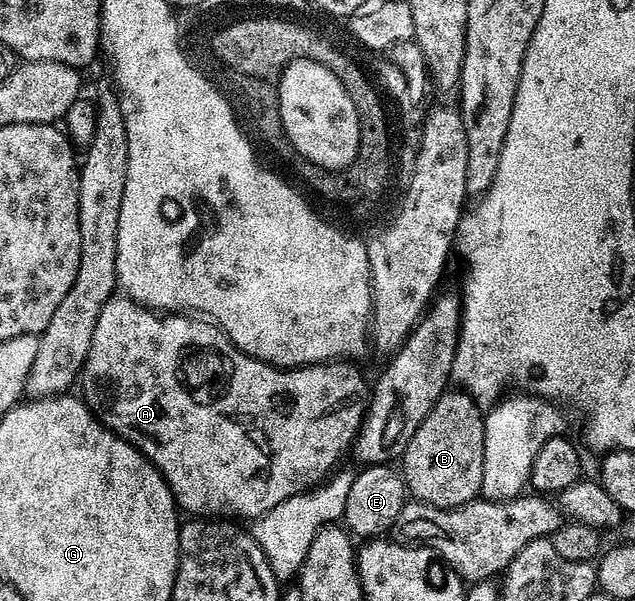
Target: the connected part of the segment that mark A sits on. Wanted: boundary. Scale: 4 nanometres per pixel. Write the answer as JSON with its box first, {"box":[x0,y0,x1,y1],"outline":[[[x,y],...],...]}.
{"box":[84,297,372,521],"outline":[[[115,297],[110,302],[104,305],[104,309],[100,313],[100,321],[96,325],[94,330],[94,343],[90,347],[90,357],[84,368],[86,379],[86,395],[84,394],[85,402],[91,405],[97,405],[102,398],[105,397],[106,391],[110,391],[110,419],[108,418],[108,426],[114,434],[119,435],[121,439],[125,439],[126,442],[131,443],[134,447],[138,448],[151,463],[157,467],[159,473],[162,474],[162,478],[170,484],[170,491],[174,495],[175,504],[183,512],[186,511],[187,516],[201,517],[206,521],[243,521],[242,519],[250,519],[249,521],[257,521],[262,516],[267,515],[272,509],[276,509],[276,505],[280,505],[284,501],[289,499],[296,499],[300,495],[305,495],[307,491],[313,491],[319,485],[325,484],[327,480],[331,478],[330,474],[334,471],[334,466],[342,459],[342,454],[349,452],[355,441],[358,440],[358,435],[362,432],[362,423],[366,420],[366,412],[370,410],[370,396],[372,394],[371,384],[366,384],[366,379],[357,371],[355,364],[350,361],[331,361],[325,365],[315,365],[312,367],[295,367],[293,369],[279,369],[277,367],[270,366],[269,363],[261,363],[258,359],[252,359],[250,356],[245,355],[242,350],[235,347],[234,342],[226,336],[226,332],[221,327],[215,325],[213,322],[207,321],[202,317],[190,317],[194,319],[185,319],[182,315],[174,315],[171,319],[162,319],[166,317],[159,317],[155,312],[145,308],[140,303],[134,302],[129,297]]]}

